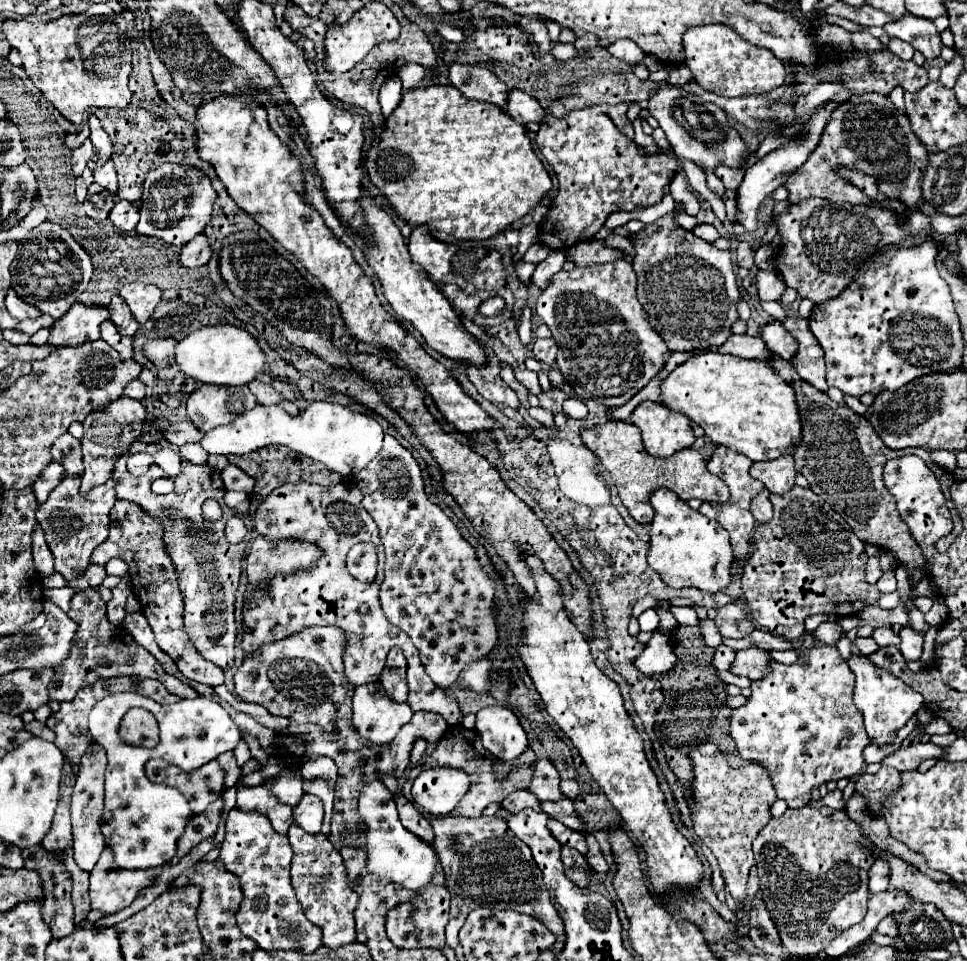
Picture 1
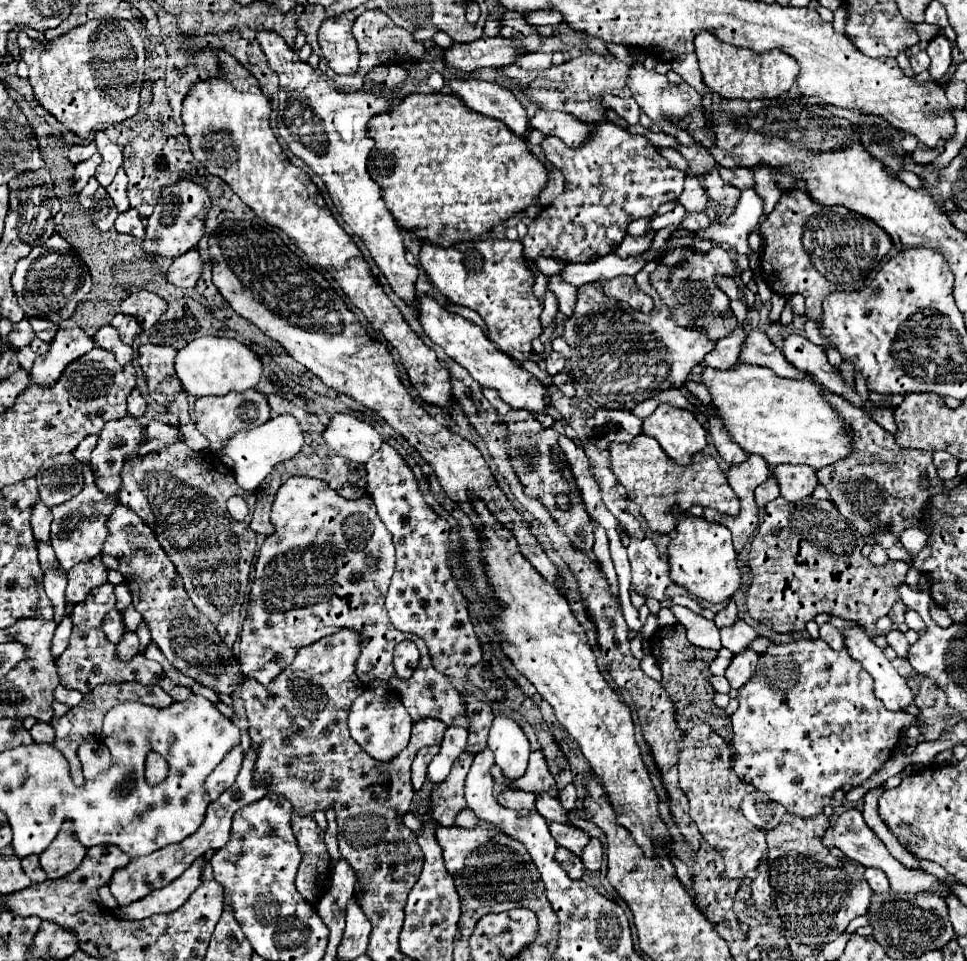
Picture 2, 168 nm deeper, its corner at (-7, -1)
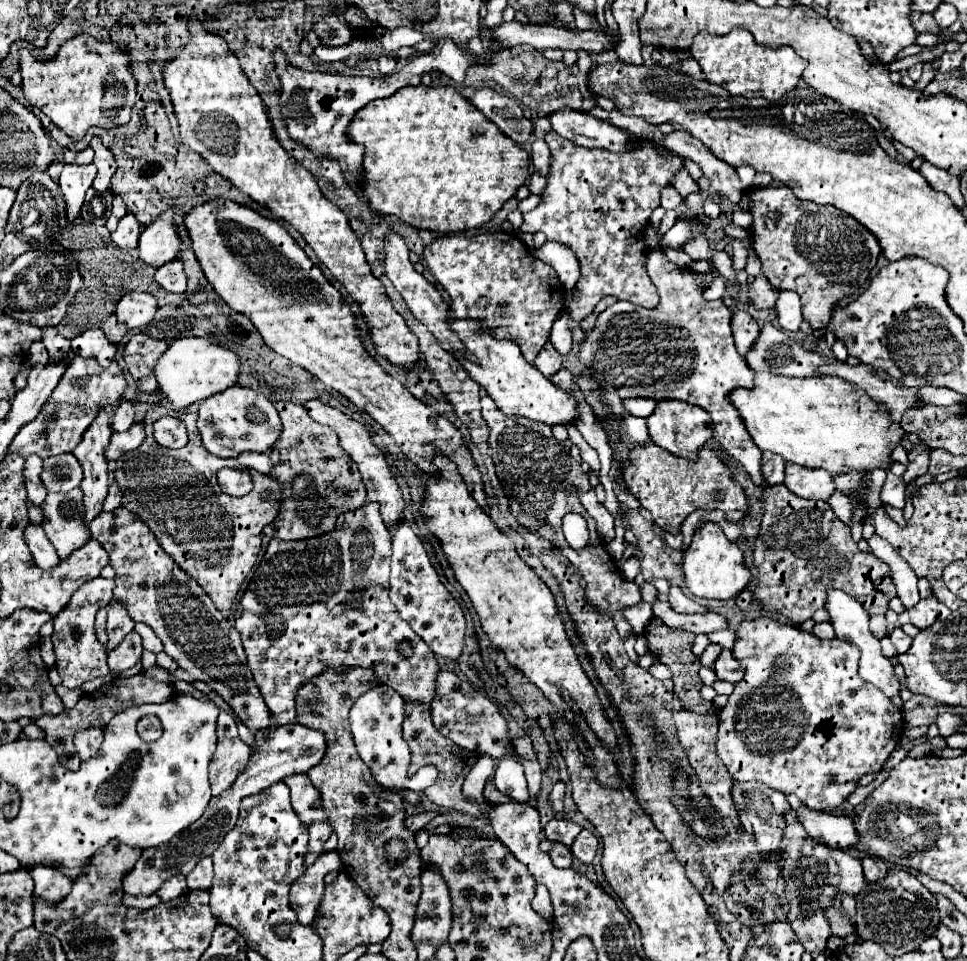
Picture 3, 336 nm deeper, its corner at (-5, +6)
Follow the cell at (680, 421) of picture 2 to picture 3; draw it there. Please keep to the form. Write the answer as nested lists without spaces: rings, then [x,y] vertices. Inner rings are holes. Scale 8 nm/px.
[[[661,400],[657,402],[657,408],[651,416],[647,416],[647,428],[649,428],[649,436],[651,440],[665,448],[667,452],[681,456],[681,458],[689,458],[695,460],[697,452],[703,448],[703,444],[711,438],[711,416],[693,404],[687,402],[679,402],[679,400]]]

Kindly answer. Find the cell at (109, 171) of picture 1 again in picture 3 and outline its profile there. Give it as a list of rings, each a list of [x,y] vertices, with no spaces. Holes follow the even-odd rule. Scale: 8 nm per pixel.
[[[113,196],[113,208],[111,208],[111,216],[107,220],[107,228],[113,232],[117,228],[117,222],[119,218],[123,218],[127,214],[127,208],[125,208],[125,202],[121,196]]]

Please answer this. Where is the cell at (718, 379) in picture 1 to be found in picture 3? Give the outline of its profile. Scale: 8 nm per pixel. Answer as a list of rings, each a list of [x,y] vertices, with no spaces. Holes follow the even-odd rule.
[[[755,372],[755,386],[731,390],[729,400],[739,410],[747,432],[761,452],[773,452],[787,462],[823,468],[831,474],[887,468],[891,450],[905,434],[877,404],[871,406],[863,392],[857,392],[857,388],[837,376],[787,378]]]

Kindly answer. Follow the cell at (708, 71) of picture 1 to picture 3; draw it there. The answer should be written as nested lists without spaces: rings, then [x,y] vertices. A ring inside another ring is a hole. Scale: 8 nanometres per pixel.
[[[739,28],[725,36],[713,36],[707,32],[699,32],[695,36],[689,52],[699,62],[707,82],[725,88],[733,96],[745,96],[745,98],[763,96],[767,100],[779,100],[785,92],[789,92],[797,86],[801,72],[807,66],[807,62],[801,60],[801,56],[797,56],[797,52],[793,48],[759,46],[753,40],[751,32],[745,32]]]

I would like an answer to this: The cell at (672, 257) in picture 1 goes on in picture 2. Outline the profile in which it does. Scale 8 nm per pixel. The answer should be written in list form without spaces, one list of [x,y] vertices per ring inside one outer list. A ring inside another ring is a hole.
[[[713,247],[709,253],[701,253],[695,249],[673,251],[659,259],[659,267],[651,273],[651,285],[661,295],[665,305],[671,309],[671,315],[679,325],[697,325],[707,331],[709,339],[725,337],[735,325],[737,319],[723,317],[723,311],[729,309],[729,297],[715,285],[713,275],[723,273],[733,277],[735,263],[731,261],[729,253],[721,247]]]

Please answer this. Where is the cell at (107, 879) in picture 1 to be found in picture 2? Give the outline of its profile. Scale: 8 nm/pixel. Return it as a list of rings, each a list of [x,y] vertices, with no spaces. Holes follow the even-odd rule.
[[[251,745],[251,749],[247,751],[245,759],[243,759],[243,767],[239,771],[239,777],[237,781],[217,799],[213,801],[209,807],[207,807],[207,815],[205,815],[205,821],[203,825],[199,827],[199,831],[187,839],[183,839],[181,843],[175,843],[171,847],[165,847],[163,851],[155,851],[153,855],[147,855],[147,857],[137,857],[137,859],[131,859],[131,863],[119,871],[113,873],[111,877],[111,883],[109,883],[109,889],[113,893],[113,897],[119,901],[119,905],[131,905],[133,901],[139,901],[143,899],[145,895],[149,895],[151,891],[155,889],[161,889],[165,887],[167,883],[171,883],[175,877],[179,877],[195,859],[203,857],[207,851],[217,851],[221,849],[227,841],[229,841],[229,833],[231,833],[231,819],[235,815],[237,809],[257,801],[257,799],[263,799],[263,795],[267,795],[267,783],[259,783],[255,785],[255,761],[257,761],[257,753],[259,753],[259,747]]]

